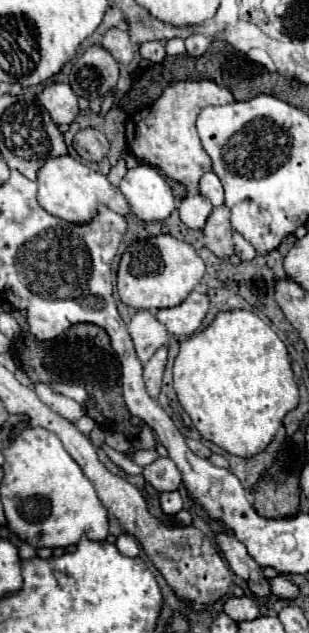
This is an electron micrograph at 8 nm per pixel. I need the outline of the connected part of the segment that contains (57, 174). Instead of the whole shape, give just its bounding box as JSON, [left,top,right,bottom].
[37,156,129,224]

